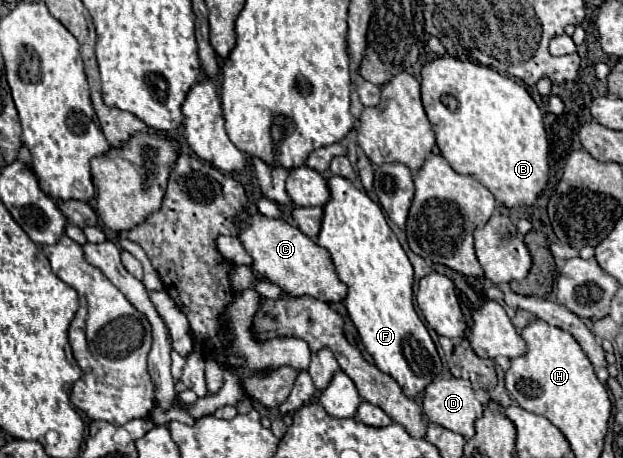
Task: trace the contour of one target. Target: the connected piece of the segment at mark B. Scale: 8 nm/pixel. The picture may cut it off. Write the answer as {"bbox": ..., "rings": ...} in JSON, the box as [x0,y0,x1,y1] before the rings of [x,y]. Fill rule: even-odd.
{"bbox":[421,58,549,208],"rings":[[[435,58],[421,70],[421,100],[441,156],[457,174],[479,180],[505,208],[529,208],[549,180],[543,114],[529,92],[499,72],[455,58]]]}

